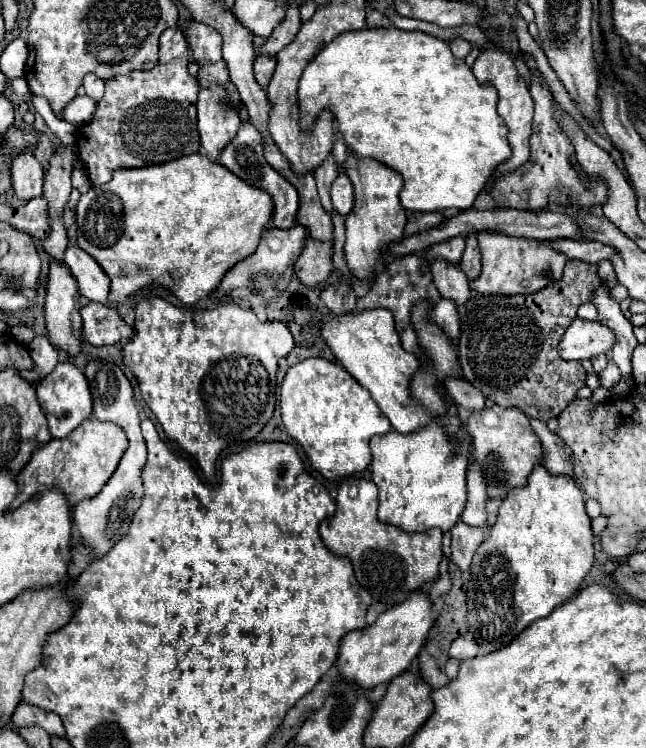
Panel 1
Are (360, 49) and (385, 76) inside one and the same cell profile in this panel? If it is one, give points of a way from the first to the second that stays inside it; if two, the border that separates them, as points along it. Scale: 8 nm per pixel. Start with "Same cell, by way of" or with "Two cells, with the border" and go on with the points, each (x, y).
Same cell, by way of (371, 61)

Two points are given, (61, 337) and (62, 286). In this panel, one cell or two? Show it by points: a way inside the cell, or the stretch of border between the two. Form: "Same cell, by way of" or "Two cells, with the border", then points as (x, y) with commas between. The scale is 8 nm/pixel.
Same cell, by way of (59, 320)

